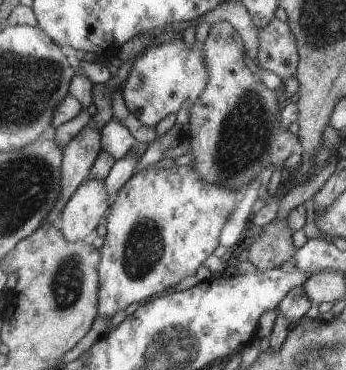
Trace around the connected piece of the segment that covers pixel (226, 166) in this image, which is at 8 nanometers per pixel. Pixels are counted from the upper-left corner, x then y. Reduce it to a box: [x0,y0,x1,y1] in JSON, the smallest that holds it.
[185,21,299,192]

